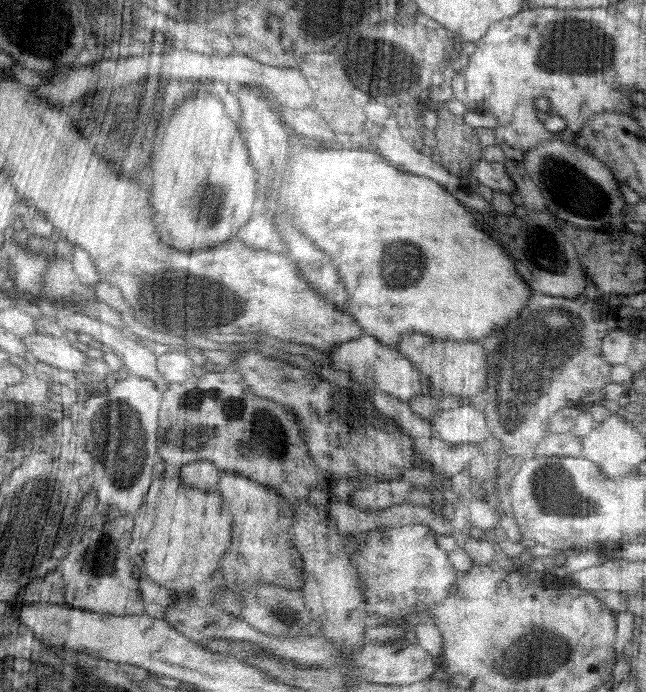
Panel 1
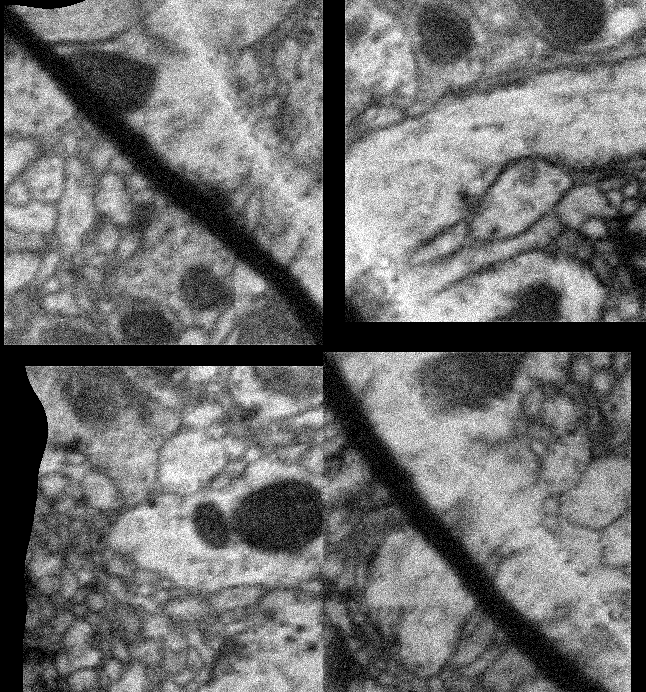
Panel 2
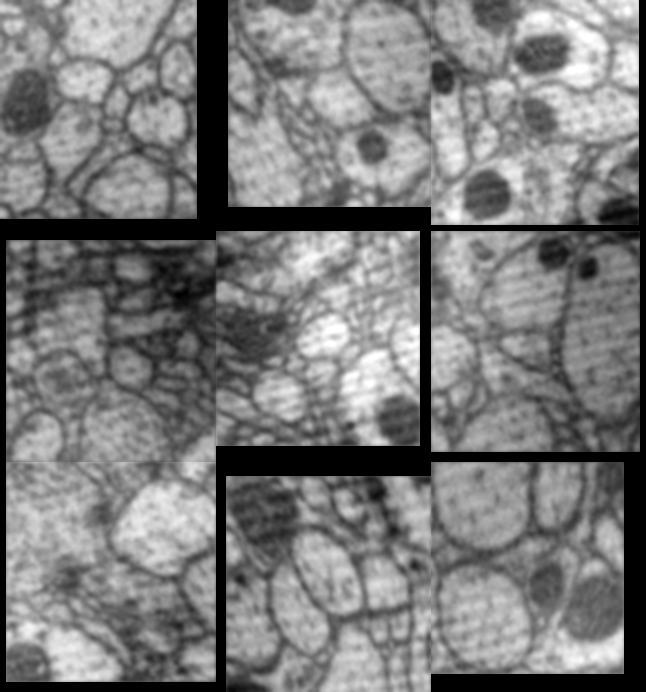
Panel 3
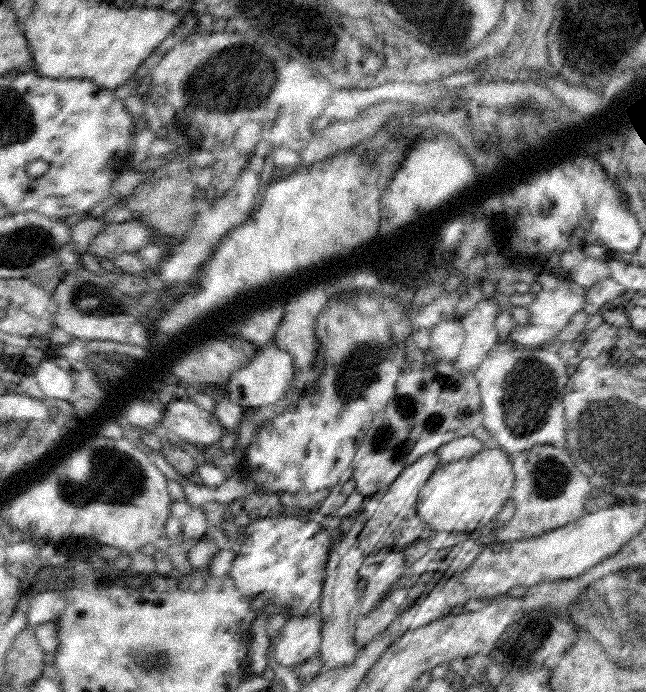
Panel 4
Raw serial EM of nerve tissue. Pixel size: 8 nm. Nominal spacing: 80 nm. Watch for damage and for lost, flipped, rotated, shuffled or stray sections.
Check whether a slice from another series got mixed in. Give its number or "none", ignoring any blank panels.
3

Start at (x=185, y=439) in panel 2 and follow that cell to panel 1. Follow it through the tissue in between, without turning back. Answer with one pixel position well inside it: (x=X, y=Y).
(x=615, y=447)

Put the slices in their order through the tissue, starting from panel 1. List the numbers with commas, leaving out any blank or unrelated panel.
1, 4, 2

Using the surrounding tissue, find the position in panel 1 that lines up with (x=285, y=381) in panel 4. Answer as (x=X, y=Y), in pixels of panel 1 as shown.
(x=367, y=367)

